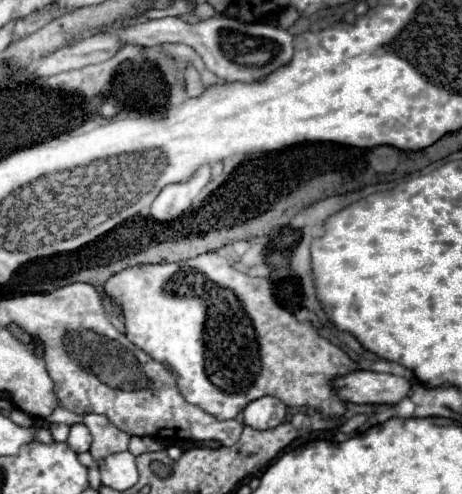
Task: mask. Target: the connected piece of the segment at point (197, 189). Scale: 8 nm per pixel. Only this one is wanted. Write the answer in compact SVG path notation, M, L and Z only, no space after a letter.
M223 162L215 163L214 166L205 165L202 169L198 169L194 179L164 187L152 203L152 209L150 209L152 219L160 223L168 223L190 212L190 209L194 209L196 202L197 205L200 203L202 191L208 187L208 183L216 181L216 177L220 177L222 171L224 171Z

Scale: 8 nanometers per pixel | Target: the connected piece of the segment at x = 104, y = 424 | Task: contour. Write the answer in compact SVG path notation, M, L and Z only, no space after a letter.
M84 415L84 425L90 429L94 437L90 453L96 459L102 459L102 455L110 455L110 451L128 449L130 435L112 425L104 415Z

